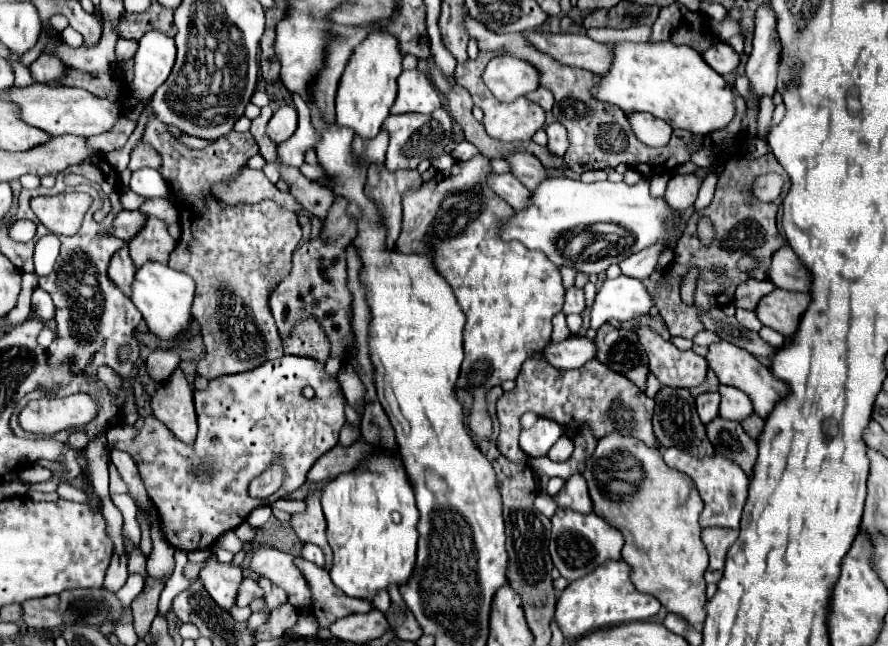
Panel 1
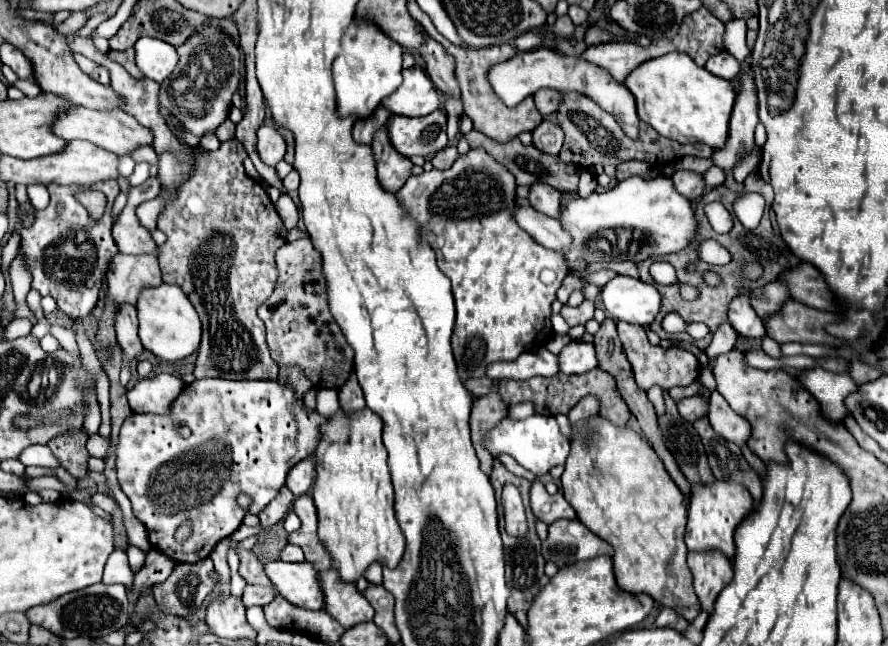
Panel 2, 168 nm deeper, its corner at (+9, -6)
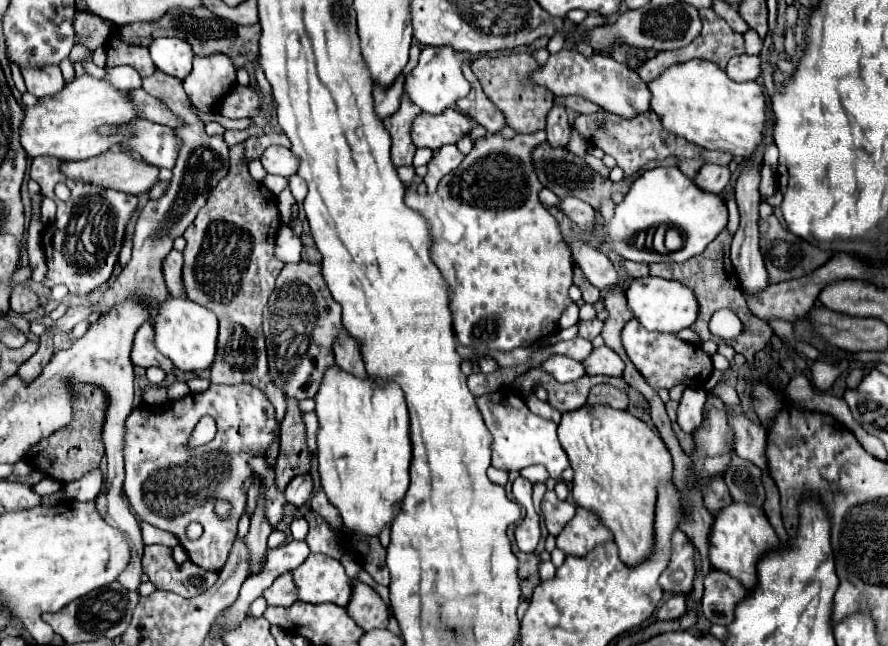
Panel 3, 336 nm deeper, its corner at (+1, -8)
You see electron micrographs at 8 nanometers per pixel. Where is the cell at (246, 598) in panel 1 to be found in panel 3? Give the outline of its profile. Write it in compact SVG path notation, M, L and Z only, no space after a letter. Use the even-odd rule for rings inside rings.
M291 573L281 575L271 587L267 587L263 591L263 597L267 601L267 605L281 605L281 607L289 607L297 601L297 593L291 581Z

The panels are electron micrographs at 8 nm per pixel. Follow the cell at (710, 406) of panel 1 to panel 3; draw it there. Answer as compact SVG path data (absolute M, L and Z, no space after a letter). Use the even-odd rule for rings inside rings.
M685 389L677 409L677 423L683 431L691 433L701 425L701 413L705 405L705 391L703 389Z

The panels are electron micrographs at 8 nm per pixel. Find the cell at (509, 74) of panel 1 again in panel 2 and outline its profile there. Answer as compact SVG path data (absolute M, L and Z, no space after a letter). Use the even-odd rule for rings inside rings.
M549 47L525 51L509 61L493 65L489 71L489 83L491 83L493 91L497 93L497 97L507 107L515 107L519 101L523 101L525 97L533 95L539 89L555 89L555 91L563 91L563 93L569 93L569 91L585 93L589 99L597 101L597 105L601 105L601 109L611 113L631 139L639 137L637 107L635 107L633 95L629 95L629 89L625 89L623 83L613 81L613 77L609 77L607 69L601 69L599 65L585 61L579 55L573 57L573 55L553 53L553 49L549 49Z

